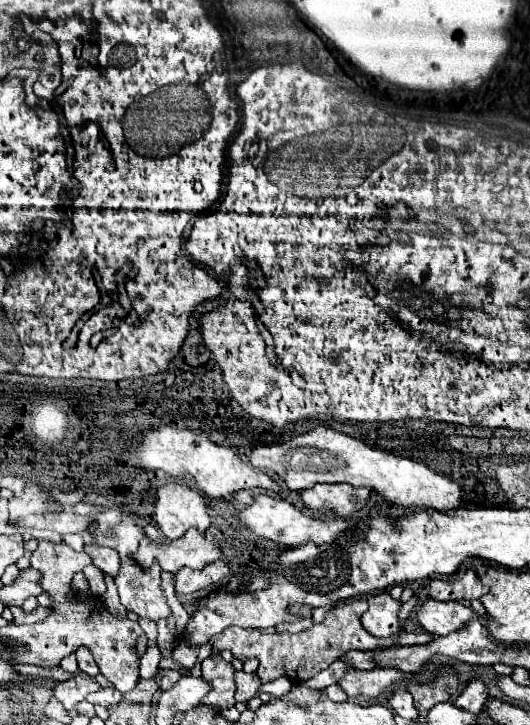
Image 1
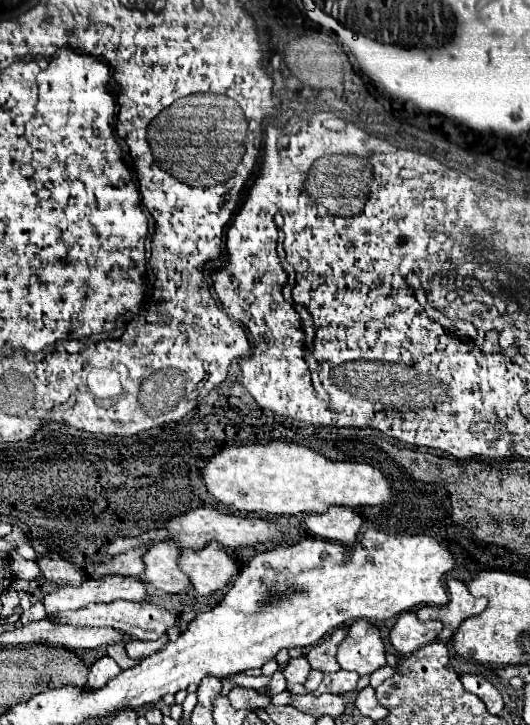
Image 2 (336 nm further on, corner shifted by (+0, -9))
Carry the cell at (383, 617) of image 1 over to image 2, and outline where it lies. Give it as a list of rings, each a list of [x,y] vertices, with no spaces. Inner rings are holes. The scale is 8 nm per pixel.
[[[355,621],[349,627],[351,635],[339,647],[337,661],[341,669],[355,671],[359,675],[369,675],[385,665],[385,645],[381,631],[369,621]]]

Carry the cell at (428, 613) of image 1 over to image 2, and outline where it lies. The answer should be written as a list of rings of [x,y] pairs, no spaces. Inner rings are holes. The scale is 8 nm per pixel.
[[[407,611],[399,615],[397,623],[391,629],[389,639],[397,653],[409,655],[419,647],[435,641],[441,629],[443,625],[439,621],[419,621],[413,611]]]

